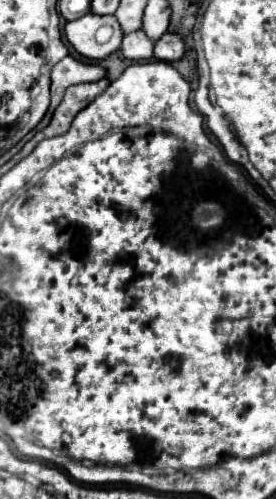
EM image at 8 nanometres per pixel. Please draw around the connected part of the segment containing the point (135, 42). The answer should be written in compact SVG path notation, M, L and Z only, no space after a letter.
M139 29L139 31L133 31L133 33L129 33L129 35L123 37L121 53L123 53L125 59L131 59L131 61L149 59L153 55L153 43Z

